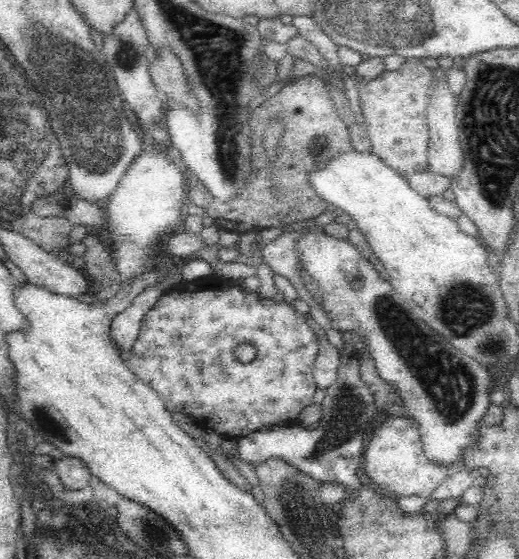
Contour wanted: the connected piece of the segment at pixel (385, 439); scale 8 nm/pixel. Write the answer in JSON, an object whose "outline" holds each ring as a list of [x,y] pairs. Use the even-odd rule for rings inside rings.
{"outline":[[[386,415],[372,430],[364,449],[361,473],[382,491],[394,497],[421,495],[428,499],[433,490],[450,476],[445,465],[436,465],[425,456],[423,443],[413,419]]]}

